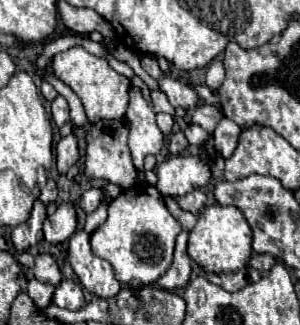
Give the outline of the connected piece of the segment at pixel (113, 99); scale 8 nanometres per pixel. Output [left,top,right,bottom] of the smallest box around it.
[51,48,129,122]

